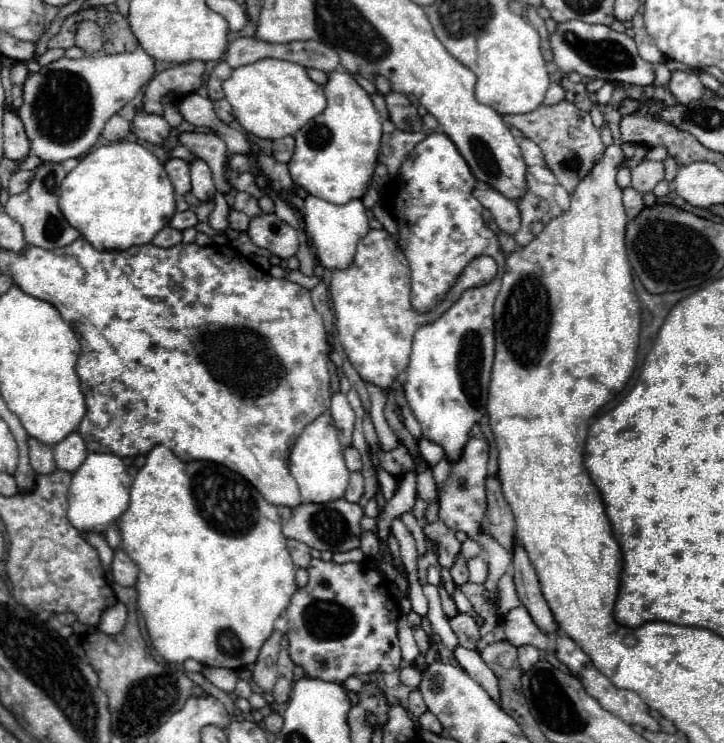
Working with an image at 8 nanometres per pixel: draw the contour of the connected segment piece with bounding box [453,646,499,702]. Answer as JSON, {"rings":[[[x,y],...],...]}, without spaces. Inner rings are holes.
{"rings":[[[457,646],[453,654],[455,654],[455,658],[459,660],[461,668],[463,668],[495,702],[499,702],[497,676],[495,676],[495,672],[481,660],[479,652],[467,650],[467,648],[463,648],[463,646]]]}

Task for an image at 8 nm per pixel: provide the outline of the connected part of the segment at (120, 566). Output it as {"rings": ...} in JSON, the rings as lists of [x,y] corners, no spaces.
{"rings":[[[123,548],[115,550],[111,572],[113,572],[113,580],[119,586],[135,586],[137,582],[137,566],[131,562],[131,558]]]}

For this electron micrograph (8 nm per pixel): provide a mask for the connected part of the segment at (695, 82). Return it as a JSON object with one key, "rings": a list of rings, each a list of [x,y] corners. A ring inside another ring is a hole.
{"rings":[[[675,70],[671,74],[669,90],[677,98],[677,102],[683,102],[683,104],[699,100],[705,94],[705,88],[699,82],[699,76],[693,72],[681,72],[681,70]]]}

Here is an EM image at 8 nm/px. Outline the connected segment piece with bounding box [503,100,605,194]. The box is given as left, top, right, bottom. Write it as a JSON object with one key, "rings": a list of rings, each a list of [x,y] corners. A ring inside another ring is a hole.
{"rings":[[[561,100],[559,104],[553,104],[553,106],[541,104],[539,108],[535,108],[533,112],[527,112],[527,114],[507,114],[507,116],[503,116],[503,120],[505,120],[505,124],[515,126],[517,130],[521,130],[529,140],[533,140],[543,150],[547,168],[555,174],[557,182],[569,194],[573,194],[573,190],[577,188],[577,184],[603,158],[605,146],[601,142],[599,130],[591,122],[589,112],[579,110],[575,104],[571,104],[567,100]],[[571,128],[579,128],[581,130],[581,136],[575,138],[571,134]]]}

